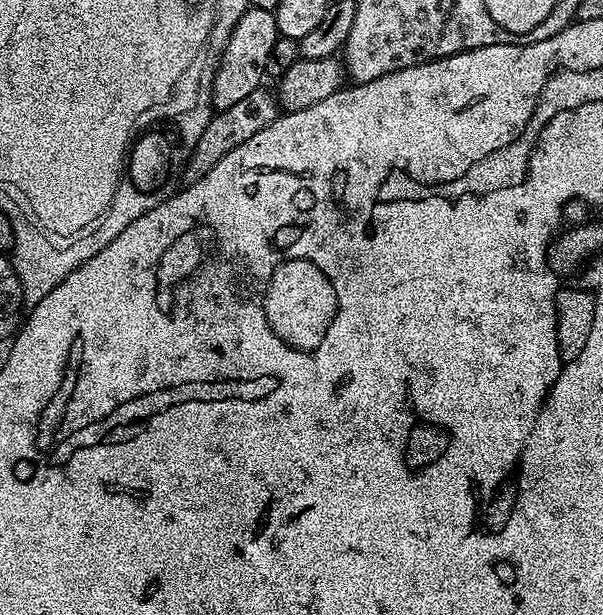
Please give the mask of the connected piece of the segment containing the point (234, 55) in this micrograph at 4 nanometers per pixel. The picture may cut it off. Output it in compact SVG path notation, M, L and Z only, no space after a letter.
M248 7L246 14L238 18L238 26L230 34L230 38L221 54L219 67L213 78L212 107L223 110L234 106L240 99L246 98L255 88L261 87L266 73L264 67L270 58L270 50L274 50L274 42L278 33L276 30L276 13Z

